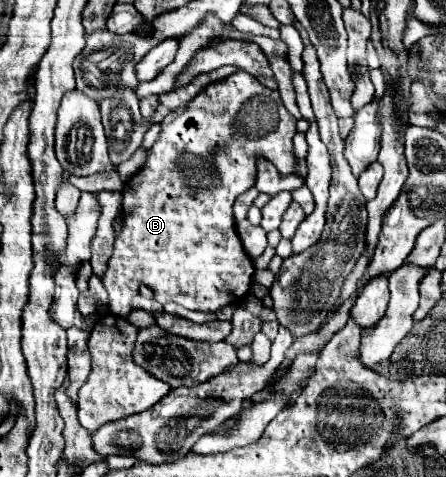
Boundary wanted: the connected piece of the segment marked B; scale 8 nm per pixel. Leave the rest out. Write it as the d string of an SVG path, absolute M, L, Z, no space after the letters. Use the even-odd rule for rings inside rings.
M245 71L209 83L191 103L163 119L161 135L149 149L147 163L127 181L123 191L123 229L115 239L115 249L103 275L103 285L109 293L109 311L113 315L129 315L131 301L137 295L137 285L151 287L159 303L175 301L191 311L217 311L227 303L239 303L239 299L249 293L255 269L237 237L231 207L237 195L255 185L257 157L273 161L281 175L305 171L305 165L297 163L293 157L295 123L297 119L285 109L279 91L267 89ZM185 153L193 153L193 157L213 157L213 177L193 181L193 177L181 169L181 157L185 157Z

